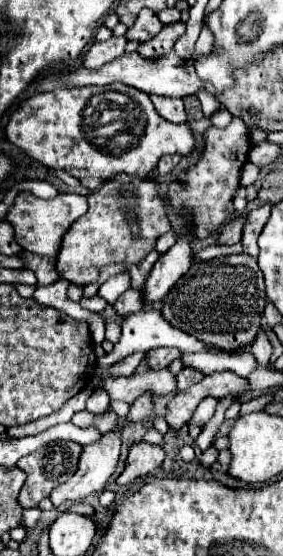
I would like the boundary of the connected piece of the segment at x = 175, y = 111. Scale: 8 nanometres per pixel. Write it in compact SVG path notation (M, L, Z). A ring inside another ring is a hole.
M153 96L151 98L155 110L169 122L173 124L183 124L185 122L185 108L181 98L165 98L165 96Z

